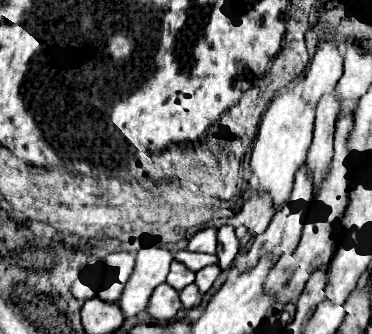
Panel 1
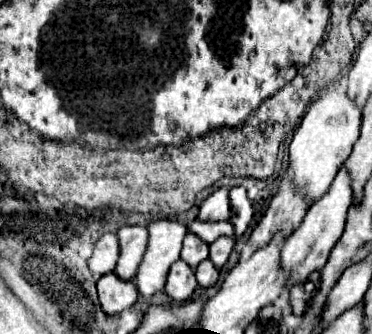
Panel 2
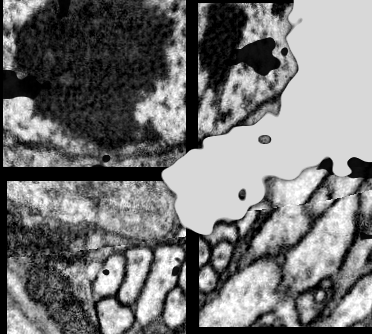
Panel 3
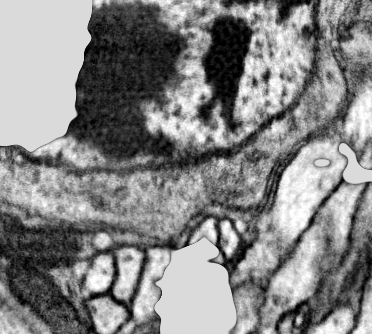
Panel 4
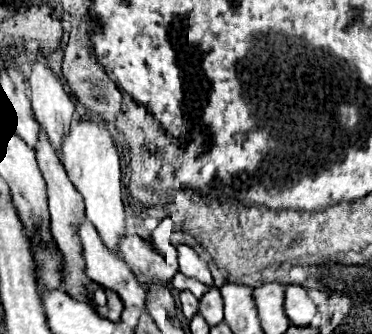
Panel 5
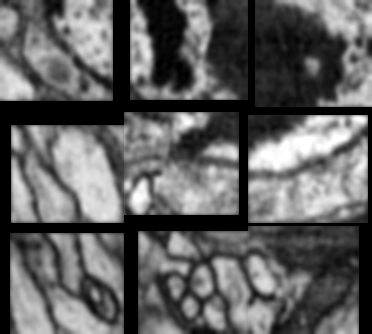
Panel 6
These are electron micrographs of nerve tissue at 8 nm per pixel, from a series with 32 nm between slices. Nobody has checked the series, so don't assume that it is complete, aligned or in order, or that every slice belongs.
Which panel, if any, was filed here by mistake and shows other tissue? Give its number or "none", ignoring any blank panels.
none

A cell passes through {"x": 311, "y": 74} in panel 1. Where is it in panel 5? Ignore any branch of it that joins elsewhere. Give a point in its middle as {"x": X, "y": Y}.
{"x": 51, "y": 109}

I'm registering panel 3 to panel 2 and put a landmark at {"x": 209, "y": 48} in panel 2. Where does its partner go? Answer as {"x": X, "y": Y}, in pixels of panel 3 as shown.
{"x": 202, "y": 61}

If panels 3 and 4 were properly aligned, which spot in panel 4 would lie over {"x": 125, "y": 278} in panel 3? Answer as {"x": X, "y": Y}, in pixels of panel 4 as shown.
{"x": 116, "y": 276}

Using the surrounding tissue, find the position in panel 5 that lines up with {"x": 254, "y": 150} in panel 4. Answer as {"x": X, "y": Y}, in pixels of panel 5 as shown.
{"x": 155, "y": 140}

